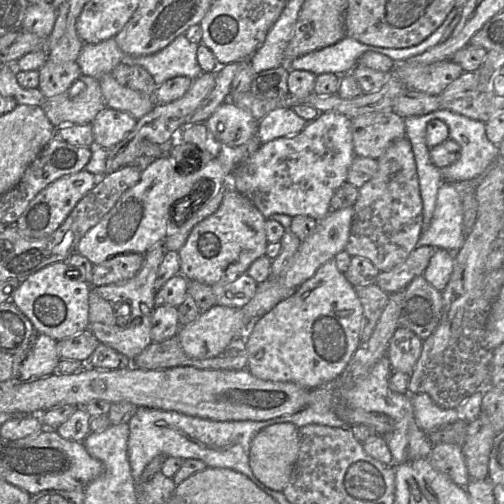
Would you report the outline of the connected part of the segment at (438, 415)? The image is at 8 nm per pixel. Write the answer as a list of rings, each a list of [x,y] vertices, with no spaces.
[[[410,394],[417,426],[425,433],[461,418],[459,409],[445,409],[433,402],[428,394]]]

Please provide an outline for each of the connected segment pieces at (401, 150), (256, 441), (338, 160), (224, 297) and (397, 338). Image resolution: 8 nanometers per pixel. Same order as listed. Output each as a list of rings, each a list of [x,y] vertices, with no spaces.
[[[407,137],[396,140],[377,158],[375,175],[360,188],[345,250],[370,260],[381,271],[405,261],[422,233],[423,208],[416,162]]]
[[[276,423],[266,426],[253,438],[249,451],[249,465],[264,485],[282,492],[290,480],[299,450],[299,431],[292,423]]]
[[[320,113],[299,133],[262,144],[256,153],[249,155],[234,169],[229,176],[228,186],[245,195],[266,219],[273,214],[323,218],[331,210],[330,201],[335,190],[346,182],[348,169],[355,158],[351,122],[350,118],[340,113]]]
[[[244,273],[231,282],[219,282],[212,285],[217,305],[242,308],[255,295],[258,283]]]
[[[398,327],[391,337],[387,357],[393,371],[411,374],[422,351],[423,340],[407,328]]]

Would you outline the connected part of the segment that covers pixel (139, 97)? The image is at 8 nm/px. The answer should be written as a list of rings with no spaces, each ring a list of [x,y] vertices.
[[[111,73],[102,75],[98,82],[108,108],[129,113],[137,120],[149,113],[156,104],[154,97],[120,85]]]

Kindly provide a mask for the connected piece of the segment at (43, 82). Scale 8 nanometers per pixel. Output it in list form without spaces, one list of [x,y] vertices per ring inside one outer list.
[[[47,60],[38,74],[38,89],[45,98],[51,98],[68,90],[82,73],[76,62],[55,63]]]

